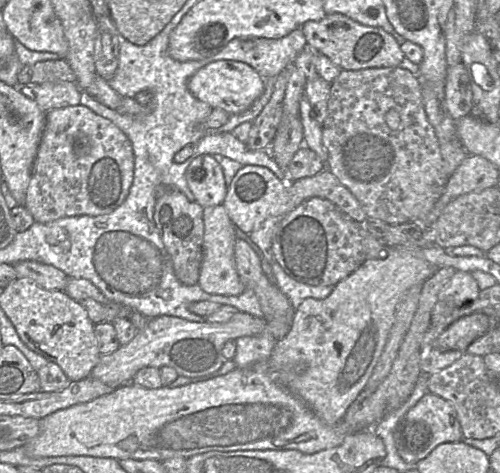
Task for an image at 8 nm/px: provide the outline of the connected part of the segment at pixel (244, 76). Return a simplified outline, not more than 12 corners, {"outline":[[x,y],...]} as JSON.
{"outline":[[213,61],[188,81],[198,100],[229,115],[251,107],[264,79],[237,61]]}

